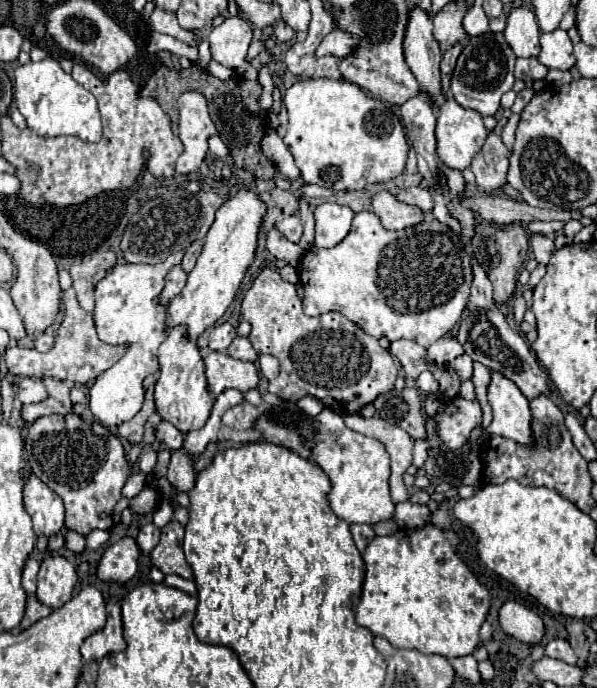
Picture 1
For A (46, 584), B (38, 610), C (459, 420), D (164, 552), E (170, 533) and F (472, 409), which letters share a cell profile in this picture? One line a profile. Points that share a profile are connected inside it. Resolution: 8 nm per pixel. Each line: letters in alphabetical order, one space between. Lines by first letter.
A
B
C F
D E

